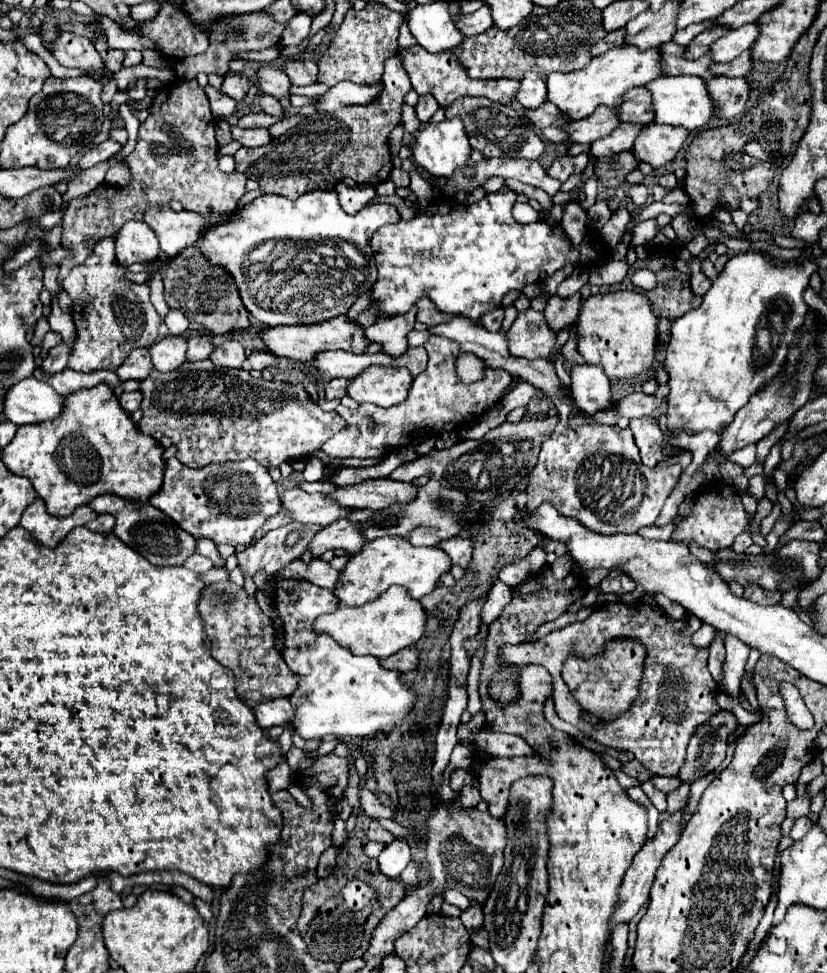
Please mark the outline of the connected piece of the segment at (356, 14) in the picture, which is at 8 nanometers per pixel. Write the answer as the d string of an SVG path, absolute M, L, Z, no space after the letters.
M367 2L363 10L349 10L337 36L331 40L329 50L321 60L319 66L319 82L335 86L341 80L351 80L357 84L377 84L383 76L383 62L399 52L397 36L399 26L405 22L405 16L399 12L389 10L385 4Z

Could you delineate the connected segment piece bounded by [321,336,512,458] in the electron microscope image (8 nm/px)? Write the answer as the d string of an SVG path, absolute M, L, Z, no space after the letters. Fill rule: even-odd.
M431 336L425 342L425 350L429 354L427 368L425 368L423 374L419 374L415 378L413 388L407 396L407 402L401 402L401 404L395 404L395 406L389 406L389 408L381 408L381 406L373 406L373 404L361 404L357 410L337 406L337 412L339 412L339 416L343 416L347 426L321 446L321 450L329 458L373 458L373 456L383 456L387 450L395 448L395 436L409 436L409 432L413 432L413 434L435 434L435 436L443 434L443 432L453 432L455 426L467 424L473 418L479 418L485 412L489 412L491 408L495 408L501 402L501 398L505 394L505 388L512 381L512 376L505 370L485 368L483 378L479 382L473 382L473 384L459 382L457 370L455 370L457 344L453 340L447 340L447 338L441 338L441 336Z

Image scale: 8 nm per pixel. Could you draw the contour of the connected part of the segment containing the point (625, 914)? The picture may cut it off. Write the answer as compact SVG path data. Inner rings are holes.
M685 804L681 810L677 810L675 814L671 814L665 822L661 822L657 834L655 834L651 840L645 842L645 846L639 850L639 854L635 854L633 864L631 864L631 868L627 870L627 874L625 874L625 878L623 878L623 884L621 884L621 890L619 890L619 904L617 904L615 914L613 914L613 918L611 918L611 928L613 928L615 924L619 924L619 922L629 922L629 920L639 912L639 908L649 902L649 890L651 890L651 884L653 884L653 878L655 878L655 872L657 872L661 860L663 860L663 856L665 856L665 854L679 842L679 838L681 838L683 814L685 814L685 812L687 812L687 804Z

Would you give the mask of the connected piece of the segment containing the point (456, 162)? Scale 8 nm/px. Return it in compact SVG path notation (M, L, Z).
M443 120L441 124L425 124L417 134L417 146L413 148L415 162L433 176L449 178L457 168L469 162L471 146L463 120Z

